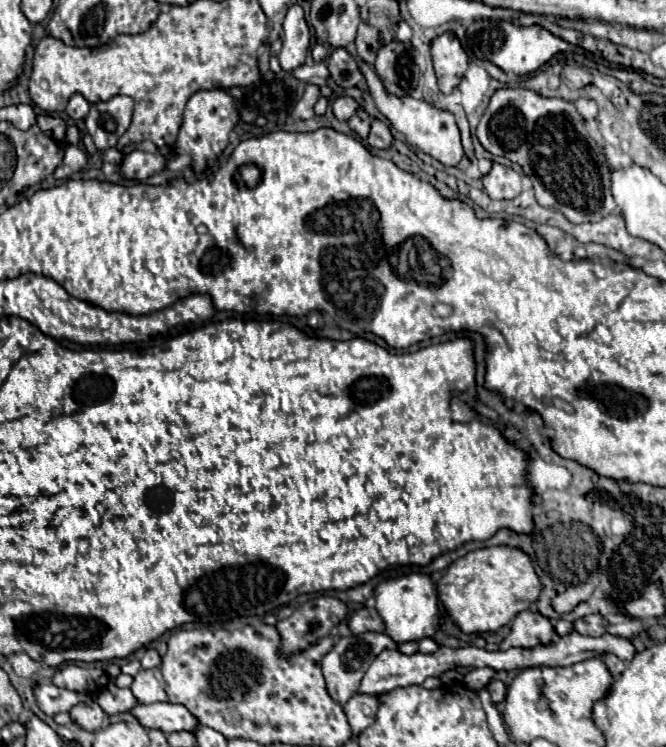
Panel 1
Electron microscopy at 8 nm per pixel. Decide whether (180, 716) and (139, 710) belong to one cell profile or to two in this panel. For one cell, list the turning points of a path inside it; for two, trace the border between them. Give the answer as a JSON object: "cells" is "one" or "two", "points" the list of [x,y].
{"cells":"one","points":[[162,710]]}

